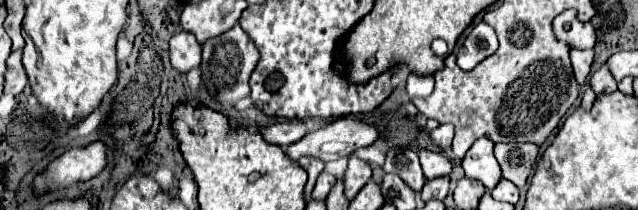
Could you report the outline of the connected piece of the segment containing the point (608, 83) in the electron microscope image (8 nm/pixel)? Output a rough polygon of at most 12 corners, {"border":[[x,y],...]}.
{"border":[[607,66],[591,74],[595,94],[615,92],[617,82]]}

